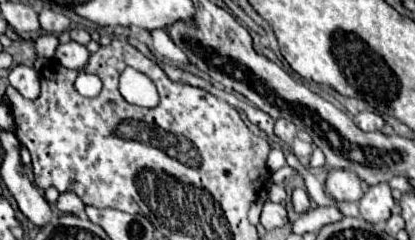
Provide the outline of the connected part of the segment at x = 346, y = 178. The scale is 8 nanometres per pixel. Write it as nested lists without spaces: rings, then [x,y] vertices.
[[[333,168],[327,172],[325,194],[337,202],[359,202],[365,194],[365,184],[353,170]]]

